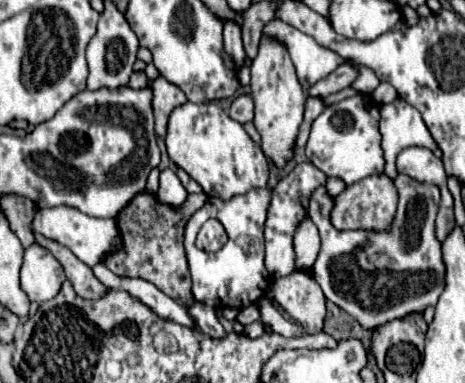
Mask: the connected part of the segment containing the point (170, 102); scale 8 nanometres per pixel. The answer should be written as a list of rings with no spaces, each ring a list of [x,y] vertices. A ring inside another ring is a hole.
[[[157,77],[155,81],[151,81],[151,91],[153,91],[153,115],[155,115],[155,131],[157,135],[165,137],[167,131],[167,117],[171,115],[171,111],[183,103],[187,103],[187,97],[183,95],[183,91],[175,85],[171,85],[169,81],[165,81],[163,77]]]

